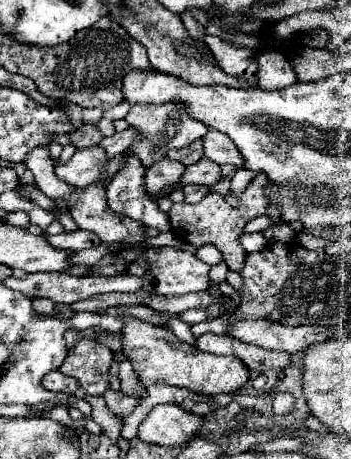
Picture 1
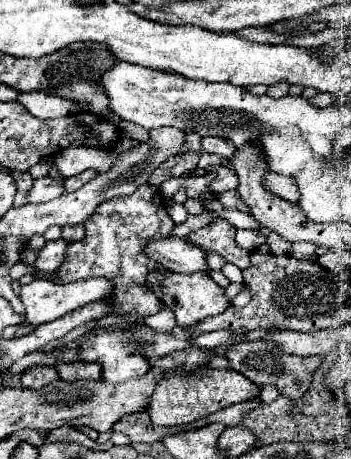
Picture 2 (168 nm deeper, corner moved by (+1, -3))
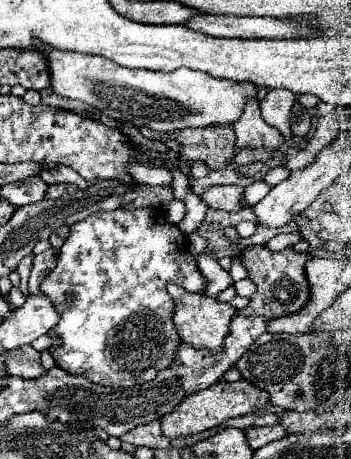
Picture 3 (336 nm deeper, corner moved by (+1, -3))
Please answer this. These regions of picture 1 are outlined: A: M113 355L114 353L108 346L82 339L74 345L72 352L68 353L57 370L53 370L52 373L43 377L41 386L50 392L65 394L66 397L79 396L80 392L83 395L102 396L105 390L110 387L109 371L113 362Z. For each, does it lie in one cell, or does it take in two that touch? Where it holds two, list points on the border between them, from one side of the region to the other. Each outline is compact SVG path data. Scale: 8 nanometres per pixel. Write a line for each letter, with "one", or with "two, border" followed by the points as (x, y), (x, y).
A: two, border (58, 368), (62, 373), (71, 375), (76, 380), (81, 391)

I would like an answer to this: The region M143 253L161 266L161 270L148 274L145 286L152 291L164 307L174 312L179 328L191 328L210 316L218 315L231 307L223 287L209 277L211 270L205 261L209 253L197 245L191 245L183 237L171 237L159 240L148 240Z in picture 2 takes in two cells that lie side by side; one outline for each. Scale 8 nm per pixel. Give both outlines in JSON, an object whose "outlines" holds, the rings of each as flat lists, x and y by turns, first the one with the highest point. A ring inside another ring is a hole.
{"outlines":[[[168,236,165,239,148,240,143,253,163,270,183,274,211,272,205,261,209,253,197,245,191,245,183,237]],[[168,270,151,271,148,274,145,286,152,291,164,307,174,312,176,324,179,328,191,328,210,316,218,315,231,307,223,287,209,277,209,274,197,271,196,273,175,273]]]}

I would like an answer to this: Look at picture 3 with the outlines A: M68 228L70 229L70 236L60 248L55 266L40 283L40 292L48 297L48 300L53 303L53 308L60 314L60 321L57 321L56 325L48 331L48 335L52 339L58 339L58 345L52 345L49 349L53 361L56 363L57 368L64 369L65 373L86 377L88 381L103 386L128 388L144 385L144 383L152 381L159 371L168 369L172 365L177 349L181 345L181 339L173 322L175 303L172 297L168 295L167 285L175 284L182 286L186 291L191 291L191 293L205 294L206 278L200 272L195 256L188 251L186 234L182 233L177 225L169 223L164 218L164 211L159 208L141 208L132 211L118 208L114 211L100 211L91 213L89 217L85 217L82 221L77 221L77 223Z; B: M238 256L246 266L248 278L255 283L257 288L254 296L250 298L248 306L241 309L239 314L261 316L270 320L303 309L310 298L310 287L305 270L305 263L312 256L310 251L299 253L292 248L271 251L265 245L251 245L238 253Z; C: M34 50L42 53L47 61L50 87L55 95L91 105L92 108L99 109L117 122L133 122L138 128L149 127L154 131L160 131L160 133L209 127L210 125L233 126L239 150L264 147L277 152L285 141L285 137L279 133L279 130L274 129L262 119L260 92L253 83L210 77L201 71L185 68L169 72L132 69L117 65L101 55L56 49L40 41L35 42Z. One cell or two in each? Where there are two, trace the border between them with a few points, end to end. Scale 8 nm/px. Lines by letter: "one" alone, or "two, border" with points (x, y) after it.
A: one
B: one
C: two, border (259, 95), (252, 96), (245, 102), (239, 117), (233, 125)

